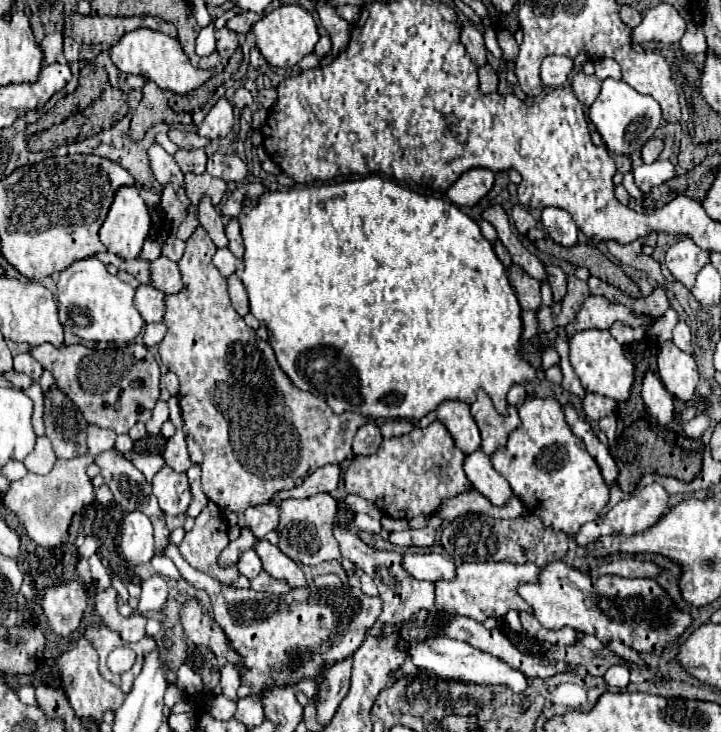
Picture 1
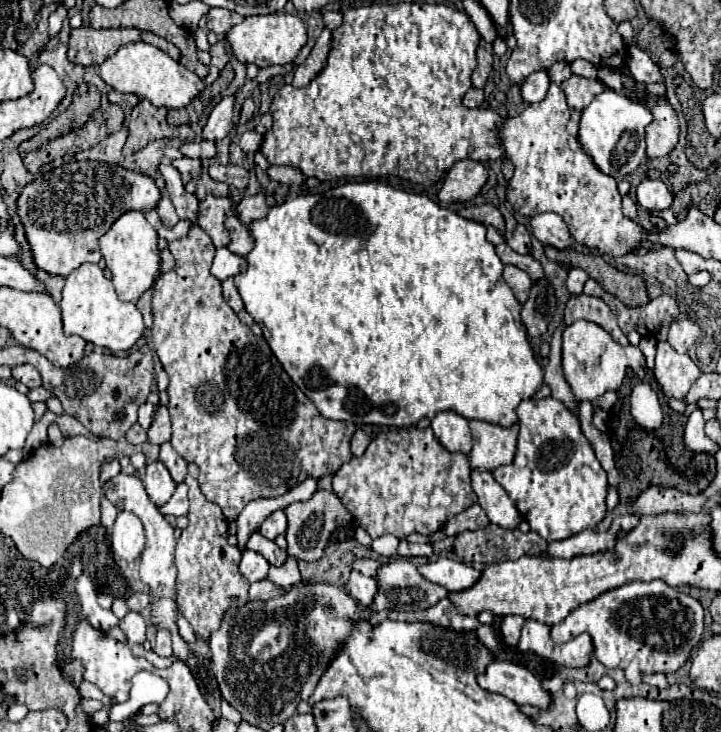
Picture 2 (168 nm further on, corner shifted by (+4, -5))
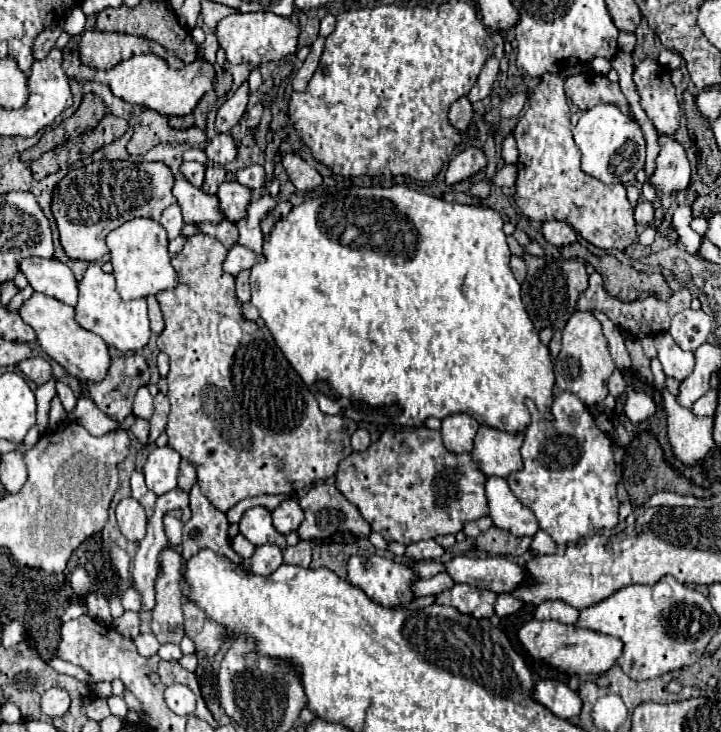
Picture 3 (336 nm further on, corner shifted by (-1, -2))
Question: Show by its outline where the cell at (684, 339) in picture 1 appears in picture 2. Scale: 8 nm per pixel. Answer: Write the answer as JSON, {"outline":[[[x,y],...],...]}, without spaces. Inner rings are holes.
{"outline":[[[680,319],[676,323],[672,323],[670,327],[670,335],[668,335],[668,343],[678,351],[678,353],[686,353],[700,337],[700,327],[698,323],[690,321],[690,319]]]}

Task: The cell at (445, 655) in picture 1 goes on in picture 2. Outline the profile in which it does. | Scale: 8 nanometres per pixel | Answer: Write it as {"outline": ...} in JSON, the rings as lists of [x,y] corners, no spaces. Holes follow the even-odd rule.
{"outline":[[[494,659],[484,673],[478,673],[478,685],[508,697],[518,707],[532,705],[544,709],[550,705],[550,693],[542,689],[540,681],[526,667],[508,661]]]}

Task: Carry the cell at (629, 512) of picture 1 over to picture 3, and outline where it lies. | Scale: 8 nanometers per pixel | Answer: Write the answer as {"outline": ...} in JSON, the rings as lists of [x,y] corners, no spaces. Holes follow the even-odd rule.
{"outline":[[[539,530],[531,542],[531,552],[537,552],[537,554],[555,554],[557,550],[557,544],[551,540],[551,536],[543,530]]]}

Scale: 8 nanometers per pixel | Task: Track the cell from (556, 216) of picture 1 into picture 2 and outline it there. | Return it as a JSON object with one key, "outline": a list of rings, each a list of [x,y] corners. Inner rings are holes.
{"outline":[[[540,213],[540,215],[532,217],[530,225],[532,225],[534,237],[538,241],[542,241],[544,245],[552,245],[556,249],[566,249],[572,243],[568,225],[556,213]]]}

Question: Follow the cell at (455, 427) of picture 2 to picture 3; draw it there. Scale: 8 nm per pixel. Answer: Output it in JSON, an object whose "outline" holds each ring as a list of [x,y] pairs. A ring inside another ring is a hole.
{"outline":[[[451,414],[443,418],[441,436],[443,436],[445,448],[453,454],[471,452],[477,428],[479,428],[479,422],[469,414]]]}

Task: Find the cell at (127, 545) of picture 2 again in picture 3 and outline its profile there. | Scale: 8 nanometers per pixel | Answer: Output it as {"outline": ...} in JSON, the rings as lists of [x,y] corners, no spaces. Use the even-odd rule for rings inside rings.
{"outline":[[[123,498],[117,508],[117,522],[121,532],[125,534],[127,540],[139,542],[145,538],[145,526],[147,526],[147,516],[143,506],[135,498]]]}

